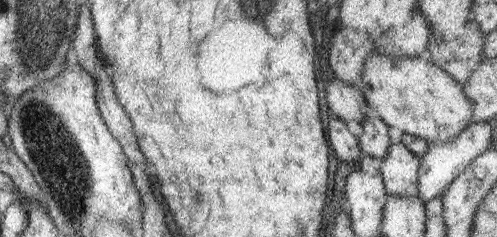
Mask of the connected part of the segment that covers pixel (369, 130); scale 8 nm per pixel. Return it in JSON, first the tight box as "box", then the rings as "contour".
{"box":[358,115,392,161],"contour":[[[368,115],[361,124],[363,135],[358,140],[361,152],[381,161],[387,156],[389,147],[392,145],[389,137],[389,126],[381,118],[369,117]]]}

